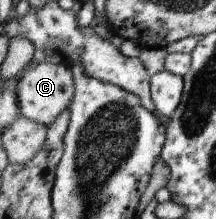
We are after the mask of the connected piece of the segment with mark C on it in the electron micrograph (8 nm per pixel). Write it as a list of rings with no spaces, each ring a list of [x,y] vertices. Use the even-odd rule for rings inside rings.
[[[55,63],[31,64],[20,74],[19,85],[17,85],[17,97],[19,97],[22,115],[46,126],[55,123],[65,109],[70,109],[75,91],[76,79],[71,68]]]

